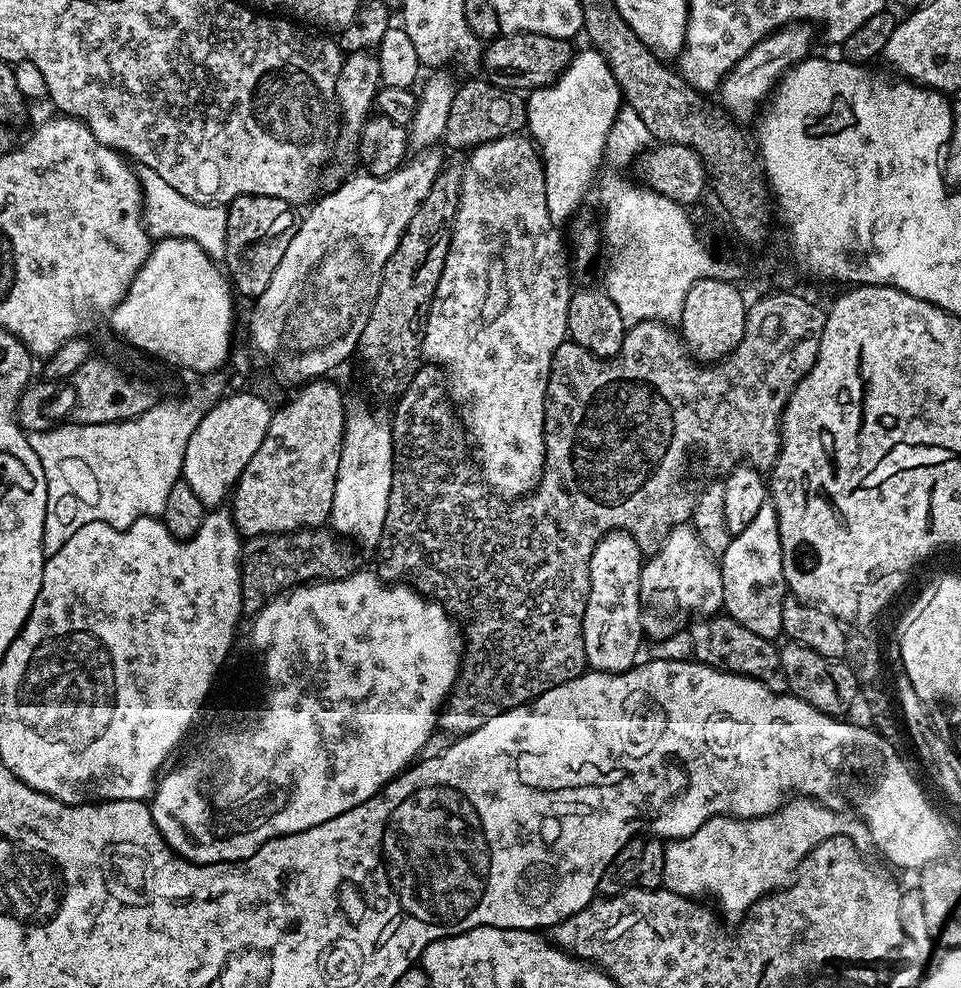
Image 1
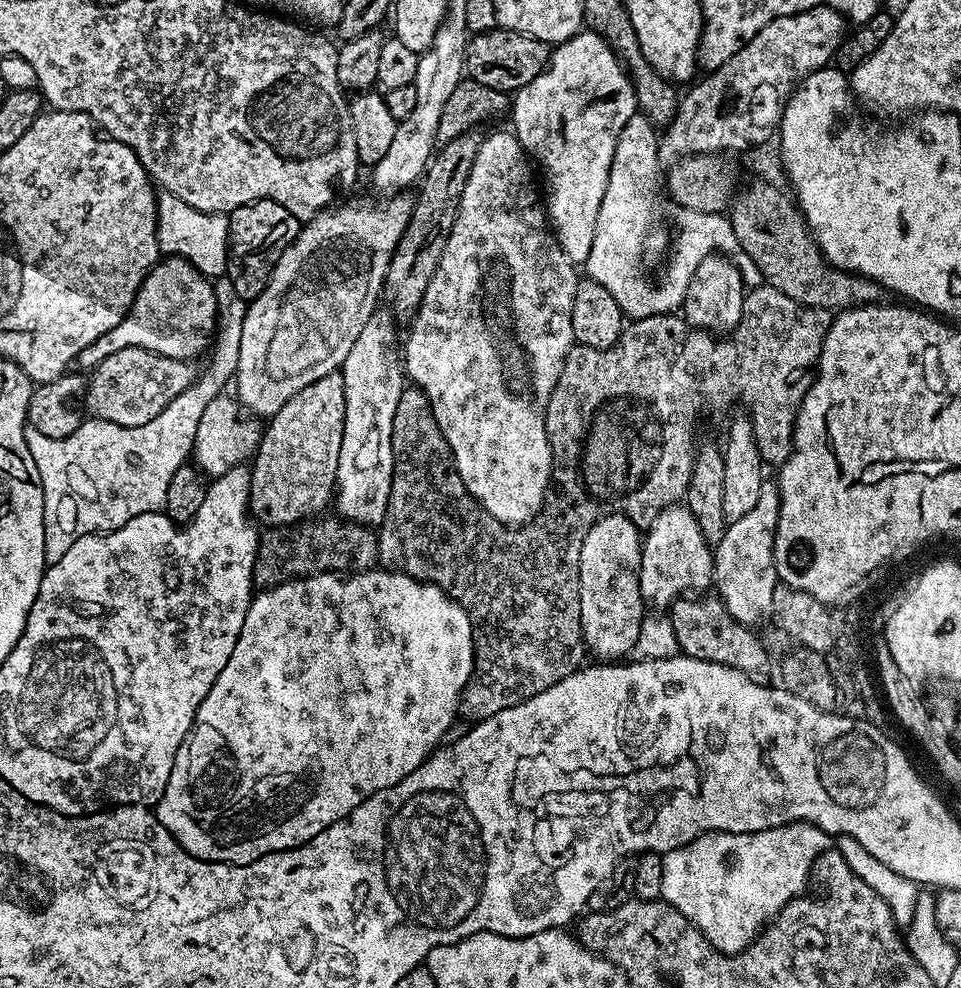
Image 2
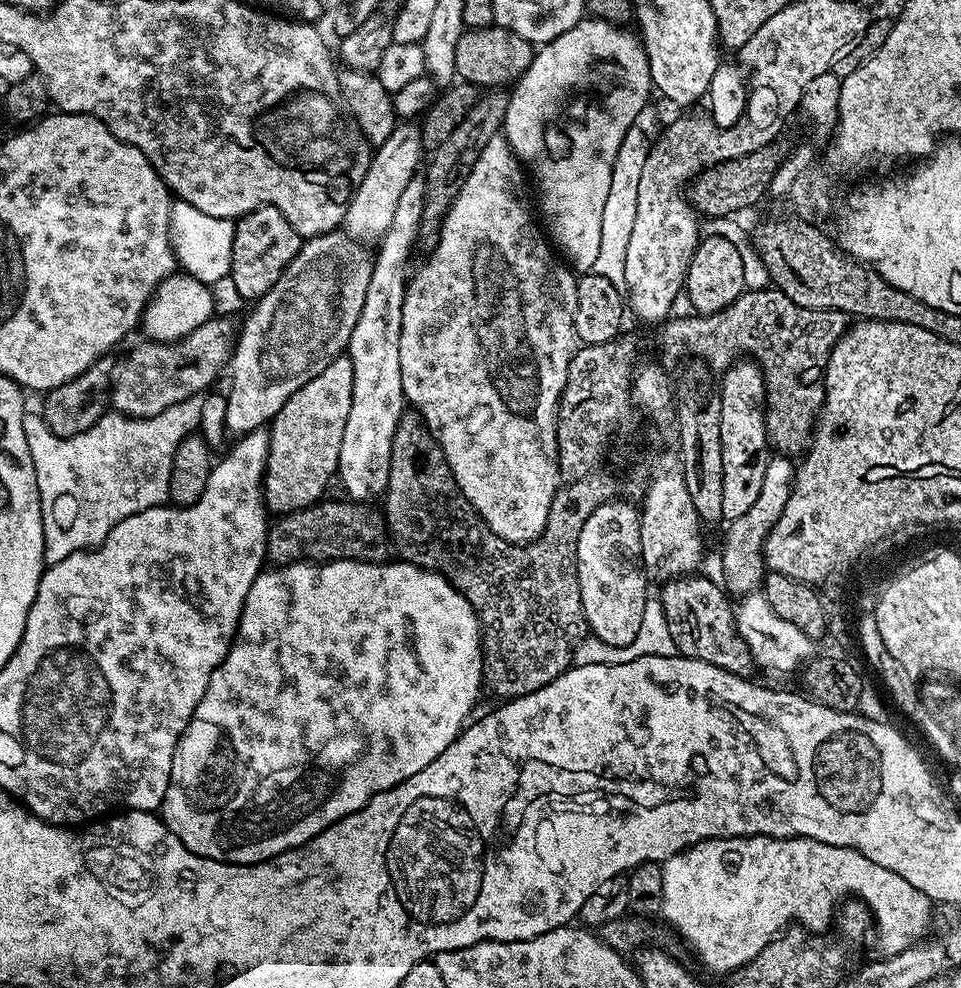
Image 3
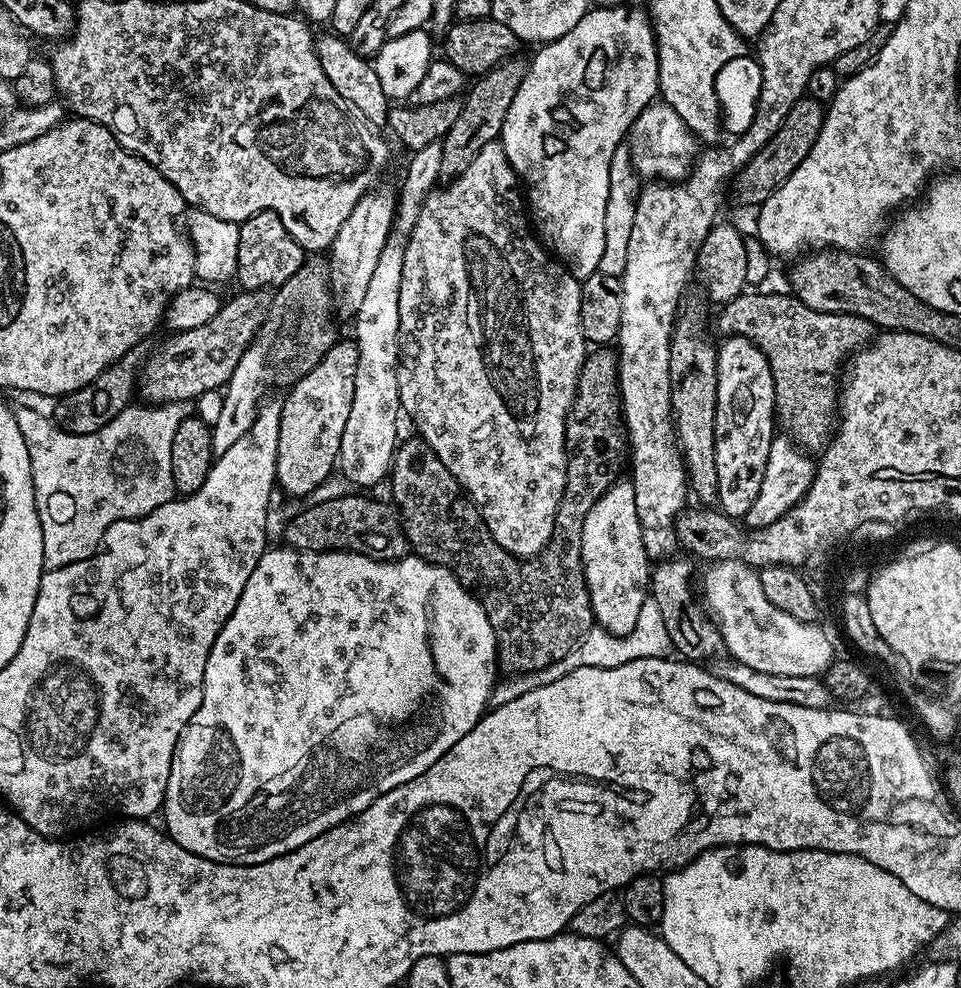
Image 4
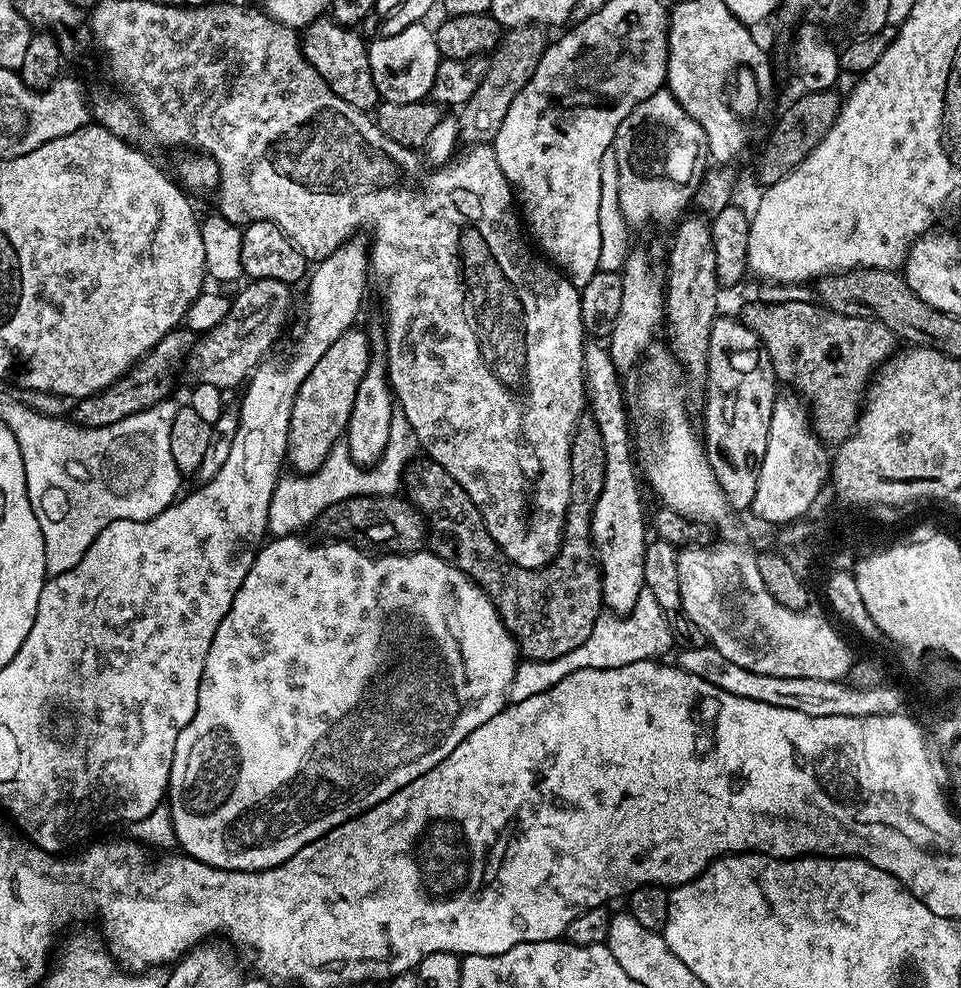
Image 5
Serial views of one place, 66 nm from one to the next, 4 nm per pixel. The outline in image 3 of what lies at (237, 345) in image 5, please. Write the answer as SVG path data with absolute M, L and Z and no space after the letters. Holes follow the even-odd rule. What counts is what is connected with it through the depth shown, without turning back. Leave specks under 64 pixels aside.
M213 315L211 320L174 344L142 341L115 369L109 393L111 409L117 415L135 420L152 418L186 398L211 389L220 371L229 367L236 344L238 328L228 320L231 319L227 315Z

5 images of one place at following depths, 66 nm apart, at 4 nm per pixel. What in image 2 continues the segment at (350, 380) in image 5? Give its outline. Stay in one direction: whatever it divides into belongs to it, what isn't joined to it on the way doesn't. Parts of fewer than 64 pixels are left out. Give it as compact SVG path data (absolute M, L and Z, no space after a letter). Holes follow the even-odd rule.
M334 371L326 374L326 378L318 378L318 382L310 382L306 390L298 390L298 394L294 394L294 398L290 398L290 402L286 402L286 406L267 421L260 444L250 460L252 477L248 511L261 525L297 524L299 520L321 515L327 509L324 507L333 503L345 414L344 377L339 371Z

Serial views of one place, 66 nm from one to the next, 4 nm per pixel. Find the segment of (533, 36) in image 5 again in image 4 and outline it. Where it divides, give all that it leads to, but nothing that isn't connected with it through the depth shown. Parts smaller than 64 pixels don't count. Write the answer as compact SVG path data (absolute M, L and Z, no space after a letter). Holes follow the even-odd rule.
M513 54L501 64L495 64L489 72L484 73L475 81L476 84L467 89L463 97L464 105L462 114L454 121L454 126L440 141L442 146L442 168L441 177L445 181L451 182L465 172L478 158L478 150L486 146L486 142L500 139L500 131L506 122L506 114L510 110L510 102L514 102L514 94L518 94L518 86L524 81L524 76L528 72L529 61L519 60L519 55Z

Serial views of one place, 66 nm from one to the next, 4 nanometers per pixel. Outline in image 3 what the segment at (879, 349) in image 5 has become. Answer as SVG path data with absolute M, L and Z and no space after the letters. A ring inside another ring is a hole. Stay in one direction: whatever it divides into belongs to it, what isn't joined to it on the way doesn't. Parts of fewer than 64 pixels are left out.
M774 286L743 291L733 304L726 304L718 312L700 316L673 315L659 325L660 348L668 356L684 356L703 360L713 370L730 367L737 358L747 354L764 370L764 421L768 443L773 453L789 458L803 457L812 442L812 429L824 404L824 371L832 348L844 337L850 324L845 312L814 310L798 306Z

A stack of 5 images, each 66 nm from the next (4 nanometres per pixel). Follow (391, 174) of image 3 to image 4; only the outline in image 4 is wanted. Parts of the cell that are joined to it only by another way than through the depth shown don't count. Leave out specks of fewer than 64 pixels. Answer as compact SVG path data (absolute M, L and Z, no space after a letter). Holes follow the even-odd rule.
M373 190L367 192L364 197L350 210L350 218L342 222L342 230L334 238L330 249L330 284L333 289L340 291L338 304L354 314L358 306L362 306L362 297L366 295L366 286L370 286L370 277L374 274L374 266L378 266L378 254L386 246L389 236L394 232L396 218L397 197L388 192Z

